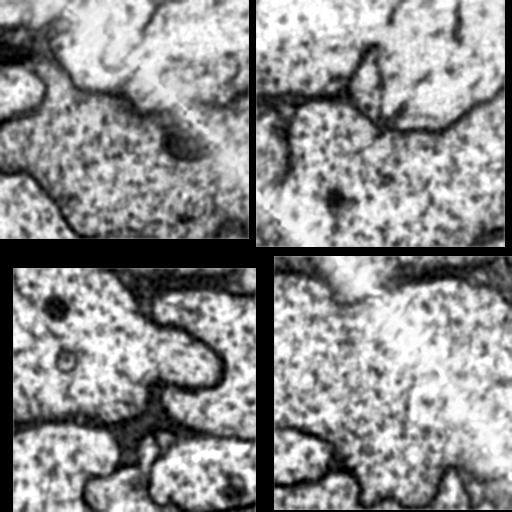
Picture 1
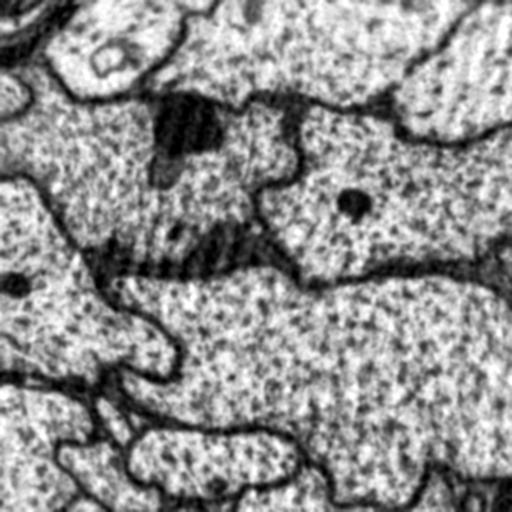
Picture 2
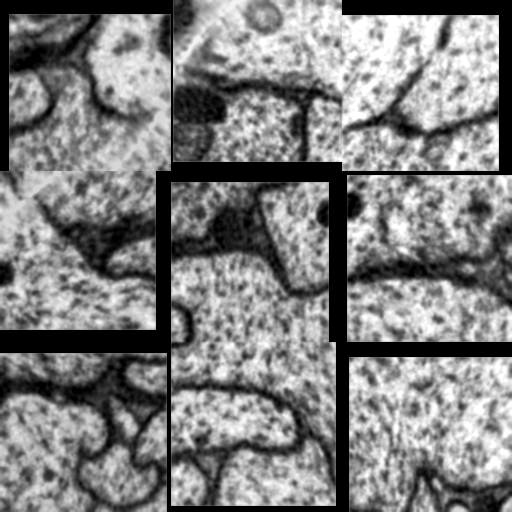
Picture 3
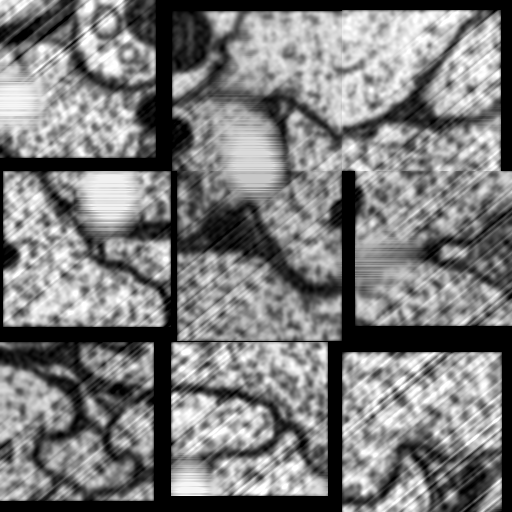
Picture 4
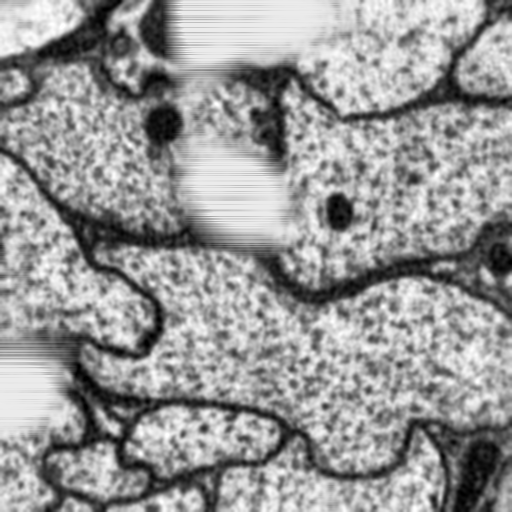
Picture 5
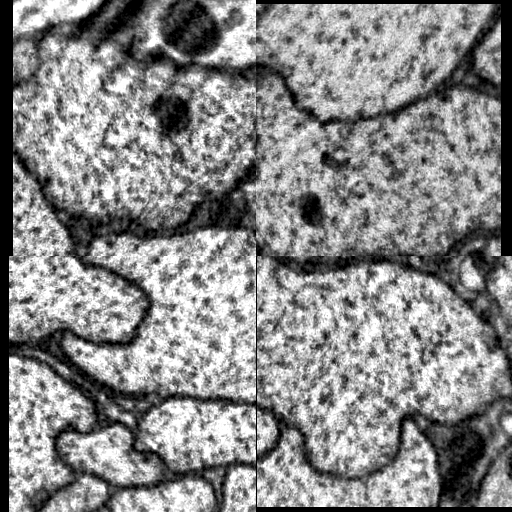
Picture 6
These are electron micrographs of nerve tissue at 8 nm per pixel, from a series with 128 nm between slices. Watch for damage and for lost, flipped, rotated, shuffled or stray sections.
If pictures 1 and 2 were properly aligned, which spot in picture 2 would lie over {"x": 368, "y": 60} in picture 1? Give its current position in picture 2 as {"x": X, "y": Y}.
{"x": 389, "y": 77}

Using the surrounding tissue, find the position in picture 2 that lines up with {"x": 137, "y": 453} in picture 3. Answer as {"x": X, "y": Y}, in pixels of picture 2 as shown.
{"x": 130, "y": 459}

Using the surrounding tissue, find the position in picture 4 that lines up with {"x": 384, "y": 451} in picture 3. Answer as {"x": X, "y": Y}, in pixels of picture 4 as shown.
{"x": 363, "y": 439}

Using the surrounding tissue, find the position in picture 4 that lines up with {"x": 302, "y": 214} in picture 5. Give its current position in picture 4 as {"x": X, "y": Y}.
{"x": 303, "y": 218}

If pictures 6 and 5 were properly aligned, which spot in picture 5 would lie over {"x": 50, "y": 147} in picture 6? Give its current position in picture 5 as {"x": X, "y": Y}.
{"x": 43, "y": 148}

